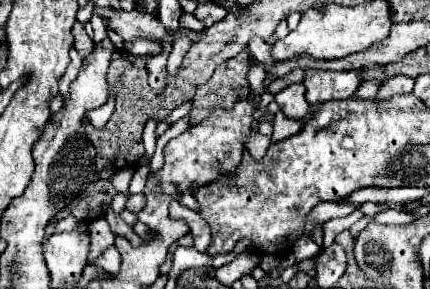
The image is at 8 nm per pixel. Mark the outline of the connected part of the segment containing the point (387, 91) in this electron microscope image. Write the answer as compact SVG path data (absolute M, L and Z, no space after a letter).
M395 75L383 83L383 87L379 89L375 99L381 101L387 97L393 97L395 93L411 93L411 91L413 91L413 79L409 79L405 75Z

